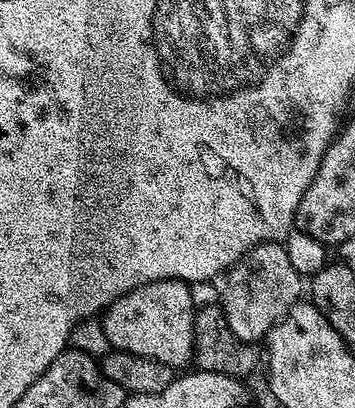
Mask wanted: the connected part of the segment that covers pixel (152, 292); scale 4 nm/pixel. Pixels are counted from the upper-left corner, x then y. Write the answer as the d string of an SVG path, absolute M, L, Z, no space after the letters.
M153 279L113 300L101 315L108 344L117 351L137 353L176 369L186 368L193 359L193 321L197 310L191 291L181 279Z

